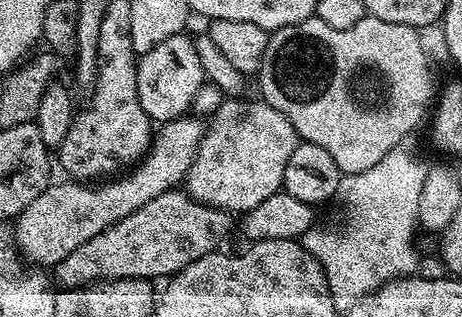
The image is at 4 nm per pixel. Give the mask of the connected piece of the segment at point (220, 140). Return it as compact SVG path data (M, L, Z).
M226 99L215 113L209 115L208 124L184 182L185 192L189 193L192 199L217 209L224 209L231 215L244 215L252 211L252 207L260 207L264 199L282 189L284 167L288 167L292 151L300 143L298 132L294 130L292 123L288 123L286 116L276 111L276 107L261 99L238 100L242 99Z

